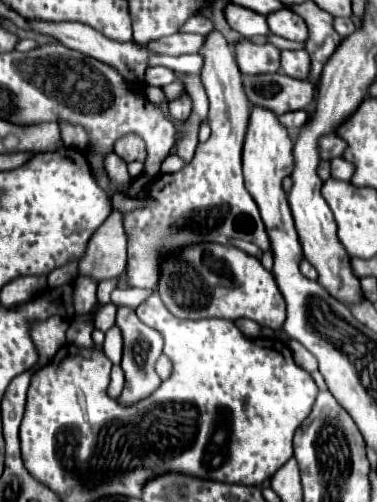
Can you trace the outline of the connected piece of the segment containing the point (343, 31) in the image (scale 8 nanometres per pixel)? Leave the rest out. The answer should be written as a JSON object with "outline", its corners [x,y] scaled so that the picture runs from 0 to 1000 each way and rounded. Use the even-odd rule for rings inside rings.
{"outline":[[[891,34],[886,38],[886,58],[902,66],[902,74],[923,74],[944,62],[944,50],[934,38],[907,38],[907,34]]]}

